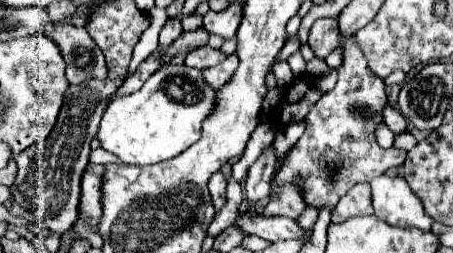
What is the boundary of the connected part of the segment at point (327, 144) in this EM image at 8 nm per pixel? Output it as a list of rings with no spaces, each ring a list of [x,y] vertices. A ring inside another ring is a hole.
[[[343,37],[341,39],[341,47],[343,47],[343,65],[339,67],[339,79],[341,79],[341,73],[343,73],[343,81],[337,81],[337,85],[335,85],[335,89],[331,89],[331,91],[327,91],[317,103],[315,103],[315,107],[309,111],[309,115],[307,115],[307,119],[305,119],[305,133],[301,135],[301,139],[293,145],[293,149],[289,151],[289,155],[285,157],[285,161],[279,165],[279,171],[275,173],[275,185],[285,185],[285,183],[295,183],[297,187],[301,187],[301,191],[303,191],[303,197],[305,197],[305,203],[309,205],[309,207],[317,207],[317,209],[323,209],[325,205],[329,205],[329,209],[335,209],[335,205],[337,205],[337,201],[353,187],[353,185],[357,185],[357,183],[361,183],[361,181],[373,181],[373,177],[379,177],[379,175],[383,175],[389,167],[397,167],[397,165],[403,165],[403,161],[405,161],[405,151],[401,151],[401,149],[395,149],[395,147],[391,147],[391,149],[383,149],[383,147],[379,147],[379,143],[377,143],[377,139],[375,139],[375,129],[377,129],[377,125],[381,125],[383,123],[383,109],[385,109],[385,105],[387,105],[387,93],[385,93],[385,83],[383,83],[383,79],[381,77],[377,77],[371,69],[369,69],[369,65],[367,65],[367,61],[365,61],[365,57],[363,57],[363,53],[361,53],[361,49],[357,47],[357,43],[355,43],[355,39],[353,37]]]

